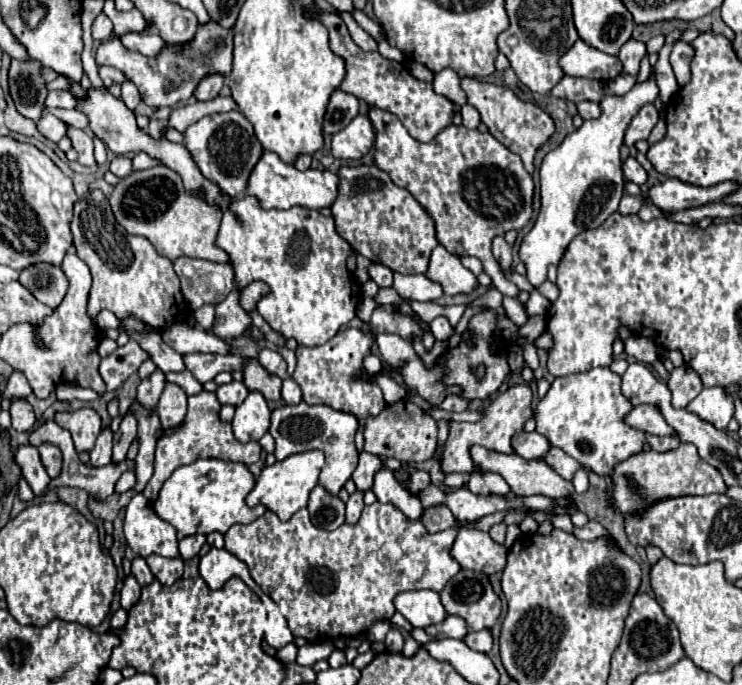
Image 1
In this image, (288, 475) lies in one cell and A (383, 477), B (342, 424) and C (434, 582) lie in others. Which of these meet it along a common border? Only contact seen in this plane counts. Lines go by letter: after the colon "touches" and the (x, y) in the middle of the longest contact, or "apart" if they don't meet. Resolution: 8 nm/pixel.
A: apart
B: touches (306, 451)
C: touches (282, 519)

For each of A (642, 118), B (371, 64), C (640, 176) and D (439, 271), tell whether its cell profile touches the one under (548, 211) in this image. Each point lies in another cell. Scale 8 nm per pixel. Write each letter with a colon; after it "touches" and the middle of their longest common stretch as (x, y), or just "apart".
A: touches (626, 129)
B: apart
C: touches (622, 172)
D: apart

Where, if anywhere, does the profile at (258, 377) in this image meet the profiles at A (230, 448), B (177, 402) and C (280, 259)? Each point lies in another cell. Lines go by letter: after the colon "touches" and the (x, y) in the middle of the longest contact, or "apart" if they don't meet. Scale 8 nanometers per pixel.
A: apart
B: apart
C: apart

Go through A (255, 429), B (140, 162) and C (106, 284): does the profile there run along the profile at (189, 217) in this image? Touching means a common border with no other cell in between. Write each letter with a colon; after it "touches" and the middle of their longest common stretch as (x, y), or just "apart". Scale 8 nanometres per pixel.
A: apart
B: touches (147, 168)
C: touches (136, 234)

